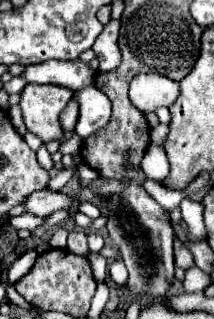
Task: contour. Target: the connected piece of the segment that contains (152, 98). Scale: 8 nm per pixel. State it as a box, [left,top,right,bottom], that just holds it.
[130,73,178,113]

